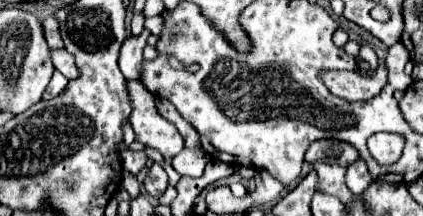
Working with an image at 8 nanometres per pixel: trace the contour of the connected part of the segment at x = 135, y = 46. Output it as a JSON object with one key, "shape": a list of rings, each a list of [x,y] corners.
{"shape":[[[143,30],[137,38],[127,38],[120,48],[119,68],[126,79],[140,80],[143,72],[143,48],[149,32]]]}

